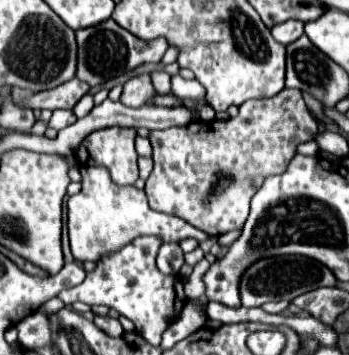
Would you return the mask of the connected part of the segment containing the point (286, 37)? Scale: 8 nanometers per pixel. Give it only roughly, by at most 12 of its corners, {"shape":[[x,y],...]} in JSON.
{"shape":[[288,20],[272,28],[276,42],[286,46],[302,36],[304,22]]}

